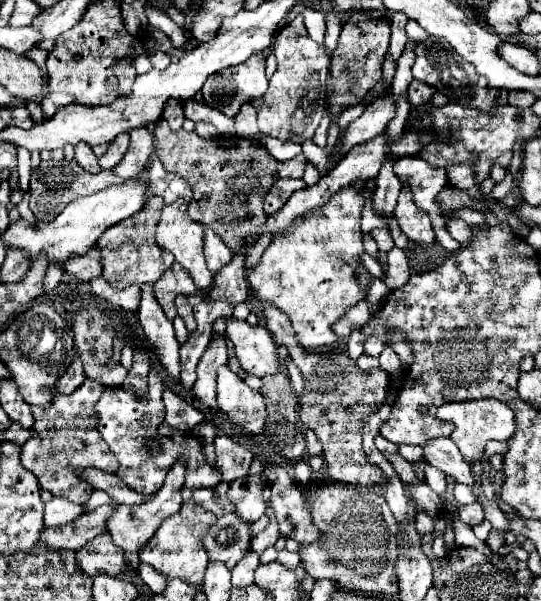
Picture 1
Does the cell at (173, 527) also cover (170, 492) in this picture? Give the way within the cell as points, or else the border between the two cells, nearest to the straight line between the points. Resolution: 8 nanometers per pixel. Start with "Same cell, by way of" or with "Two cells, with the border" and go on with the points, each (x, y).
Two cells, with the border (141, 563), (139, 555), (144, 546), (148, 544), (149, 539), (156, 533), (156, 530), (162, 525), (164, 520), (180, 513), (183, 503)

